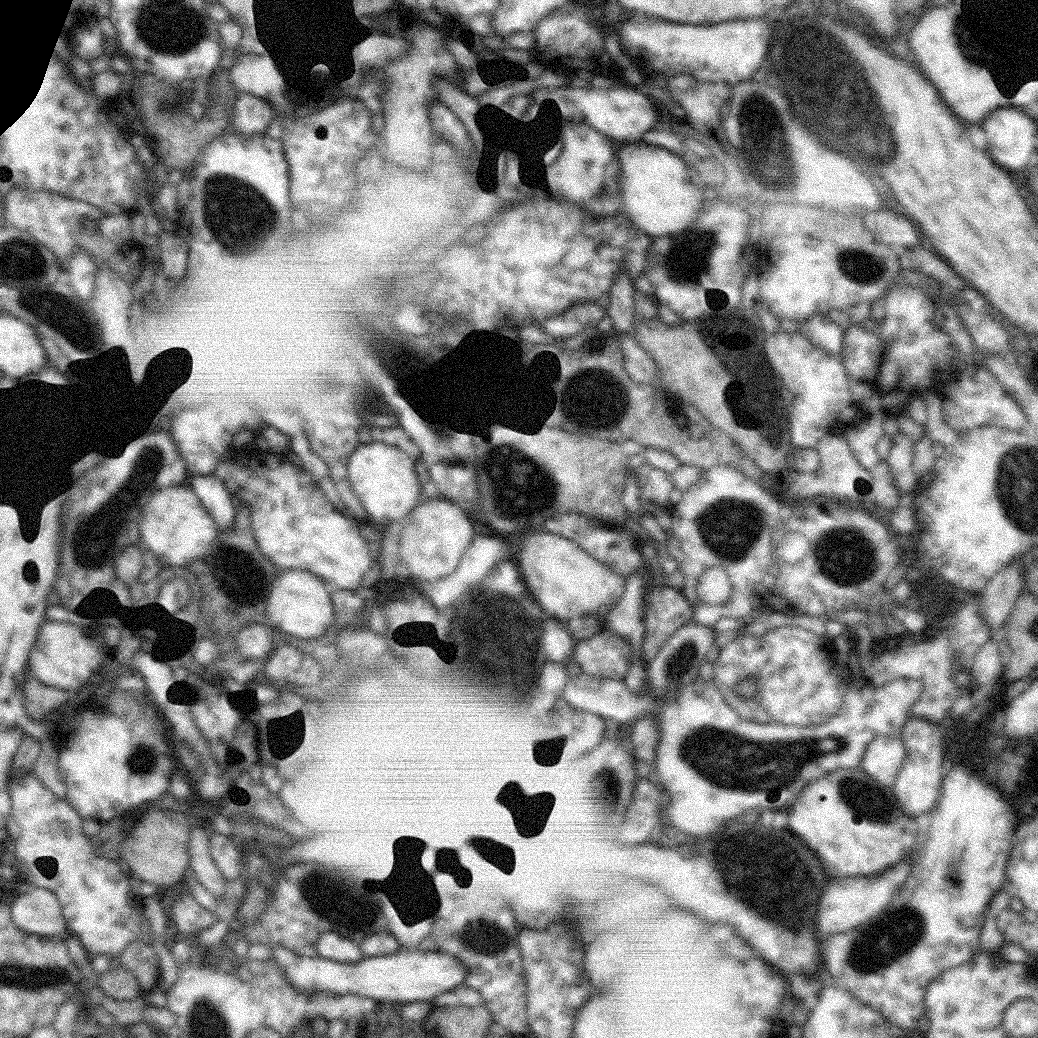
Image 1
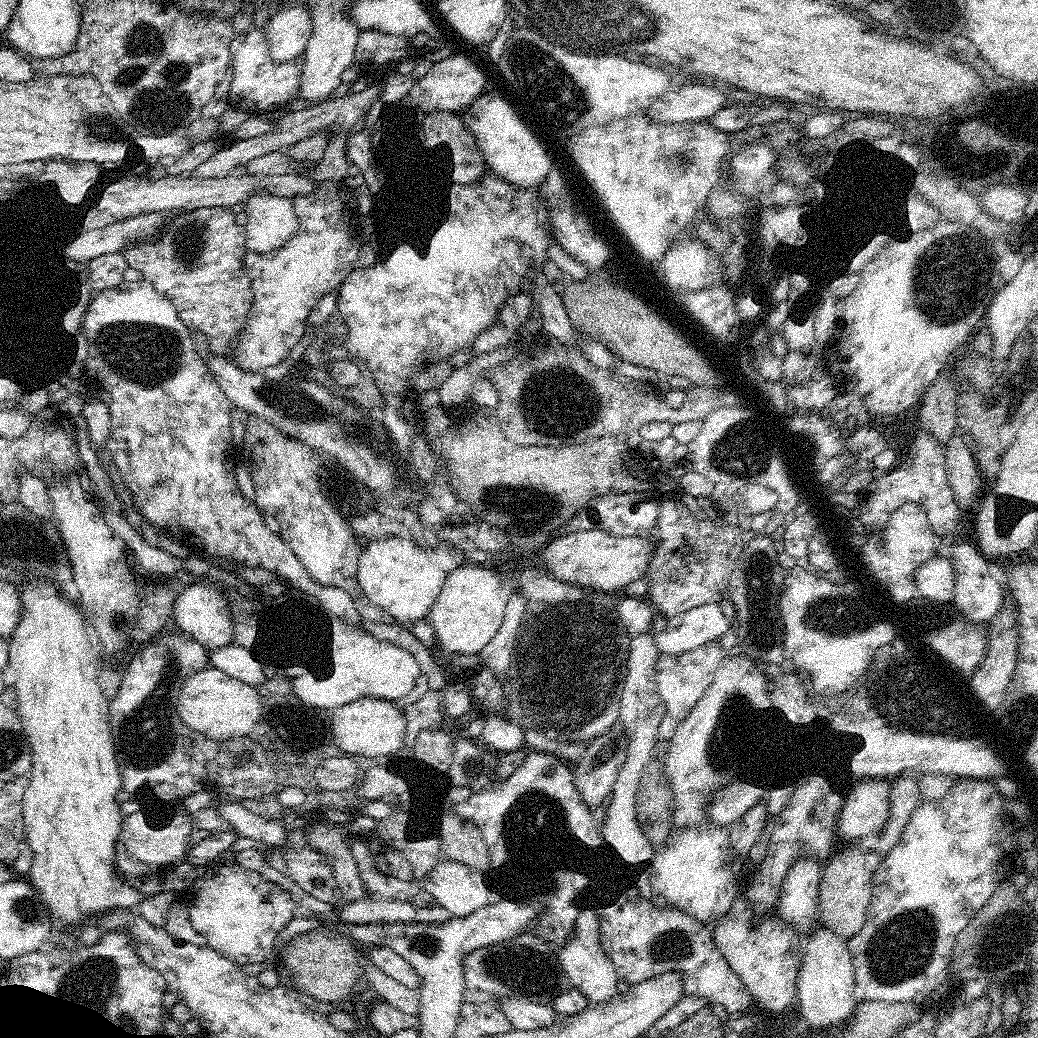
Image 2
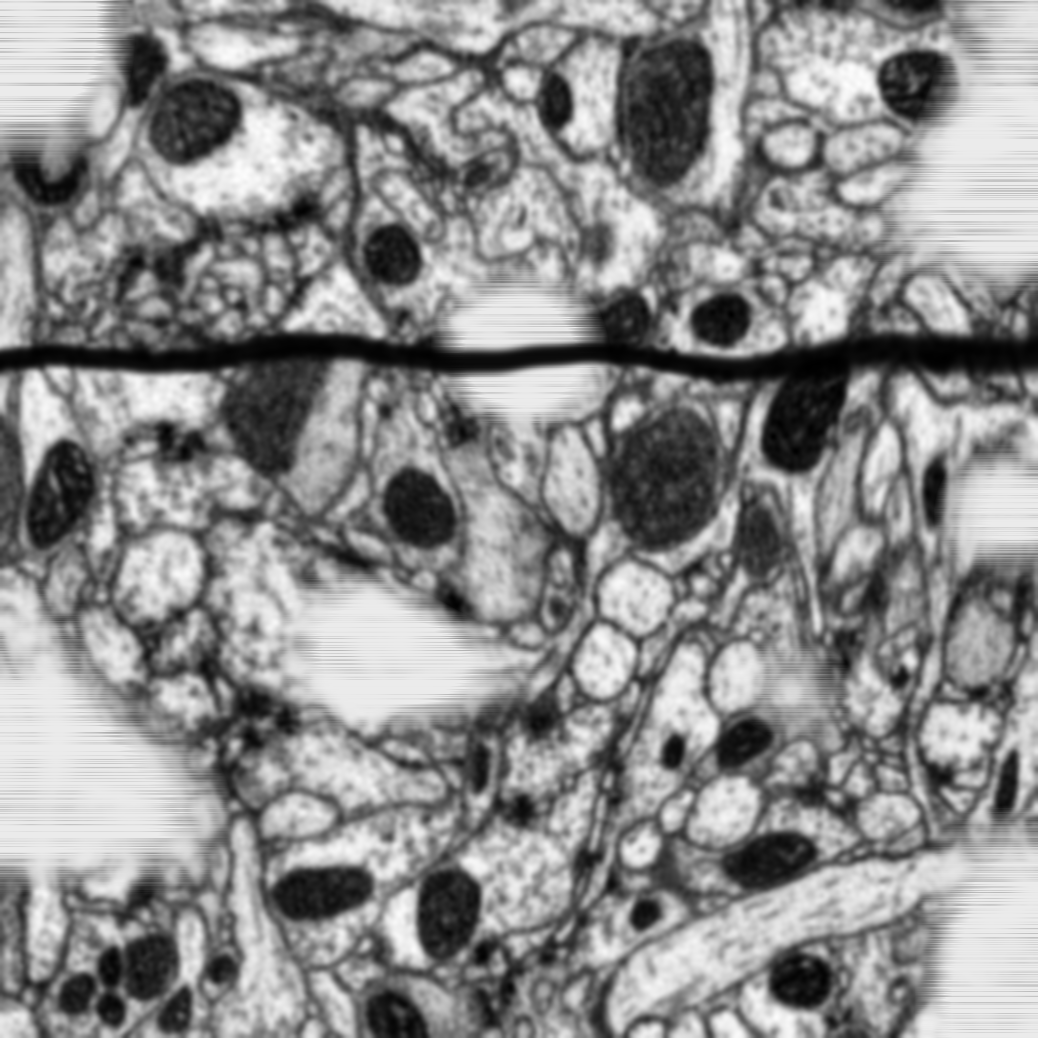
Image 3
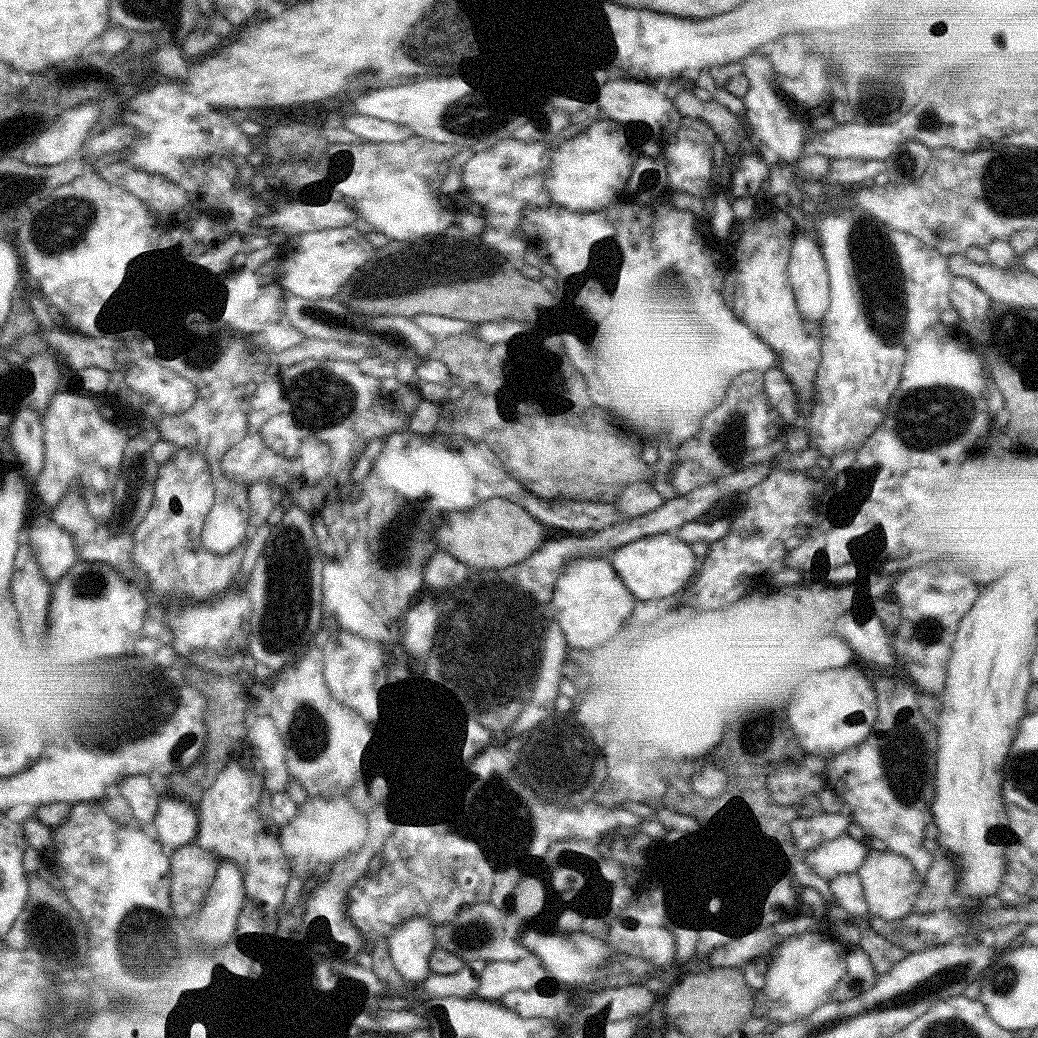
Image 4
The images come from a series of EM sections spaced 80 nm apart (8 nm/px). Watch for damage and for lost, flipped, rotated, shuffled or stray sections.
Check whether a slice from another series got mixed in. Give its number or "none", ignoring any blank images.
none

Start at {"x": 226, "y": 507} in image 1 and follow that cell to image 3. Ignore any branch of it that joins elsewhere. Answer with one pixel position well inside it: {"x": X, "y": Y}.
{"x": 674, "y": 810}

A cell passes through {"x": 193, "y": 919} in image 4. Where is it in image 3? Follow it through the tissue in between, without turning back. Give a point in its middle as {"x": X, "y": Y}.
{"x": 855, "y": 147}

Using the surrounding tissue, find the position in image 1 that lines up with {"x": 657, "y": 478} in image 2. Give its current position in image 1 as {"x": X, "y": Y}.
{"x": 639, "y": 513}

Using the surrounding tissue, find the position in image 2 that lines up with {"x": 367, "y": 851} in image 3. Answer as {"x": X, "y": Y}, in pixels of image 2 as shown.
{"x": 217, "y": 285}

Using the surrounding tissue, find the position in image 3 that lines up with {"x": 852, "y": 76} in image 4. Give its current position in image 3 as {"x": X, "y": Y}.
{"x": 124, "y": 933}

